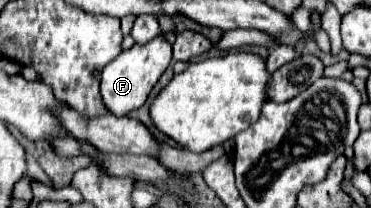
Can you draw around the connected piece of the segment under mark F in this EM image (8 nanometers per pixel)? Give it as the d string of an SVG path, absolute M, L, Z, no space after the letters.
M159 35L147 45L133 45L129 51L123 51L117 59L105 65L101 75L101 101L105 101L109 113L121 117L139 109L147 101L153 85L163 75L169 63L171 63L171 45L165 41L165 35Z

